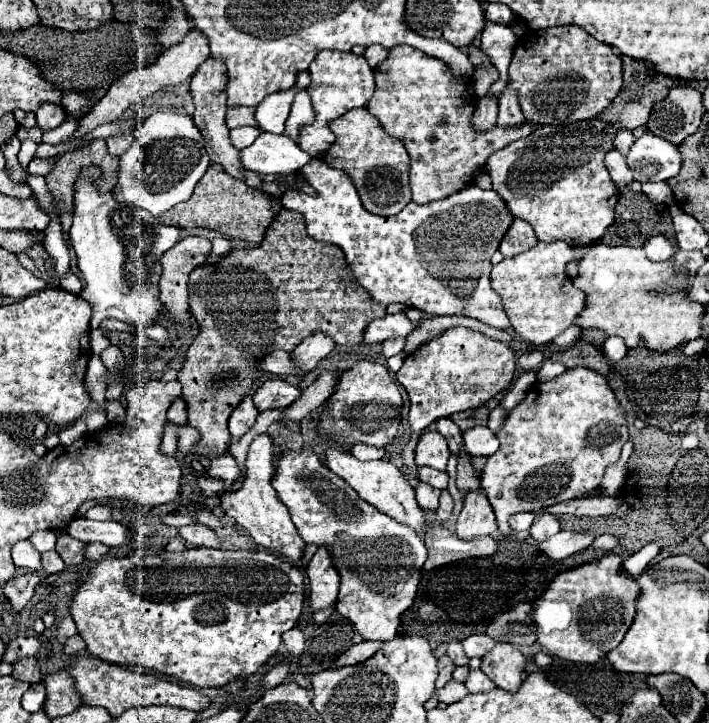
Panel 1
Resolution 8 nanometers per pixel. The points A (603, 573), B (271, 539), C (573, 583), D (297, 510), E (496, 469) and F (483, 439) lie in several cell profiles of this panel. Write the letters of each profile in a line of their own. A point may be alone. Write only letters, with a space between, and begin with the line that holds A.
A C
B
D
E
F

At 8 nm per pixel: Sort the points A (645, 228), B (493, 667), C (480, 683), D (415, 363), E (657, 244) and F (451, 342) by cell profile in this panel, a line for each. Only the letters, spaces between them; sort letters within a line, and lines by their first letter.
A
B
C
D F
E

